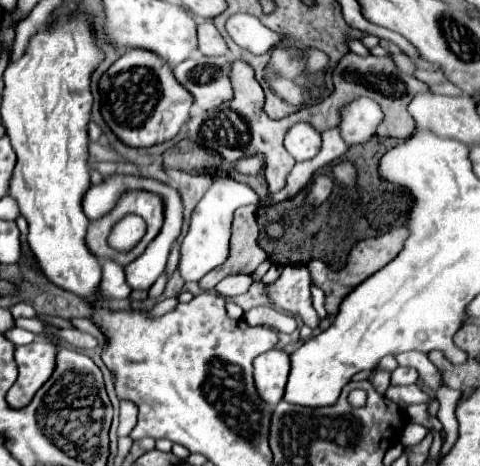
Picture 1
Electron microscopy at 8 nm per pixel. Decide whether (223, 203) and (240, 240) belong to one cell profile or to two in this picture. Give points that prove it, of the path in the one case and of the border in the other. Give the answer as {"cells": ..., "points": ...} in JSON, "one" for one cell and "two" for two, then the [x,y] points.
{"cells":"two","points":[[196,284],[207,273],[216,269],[219,265],[223,265],[229,258],[232,222],[235,211],[238,209]]}

